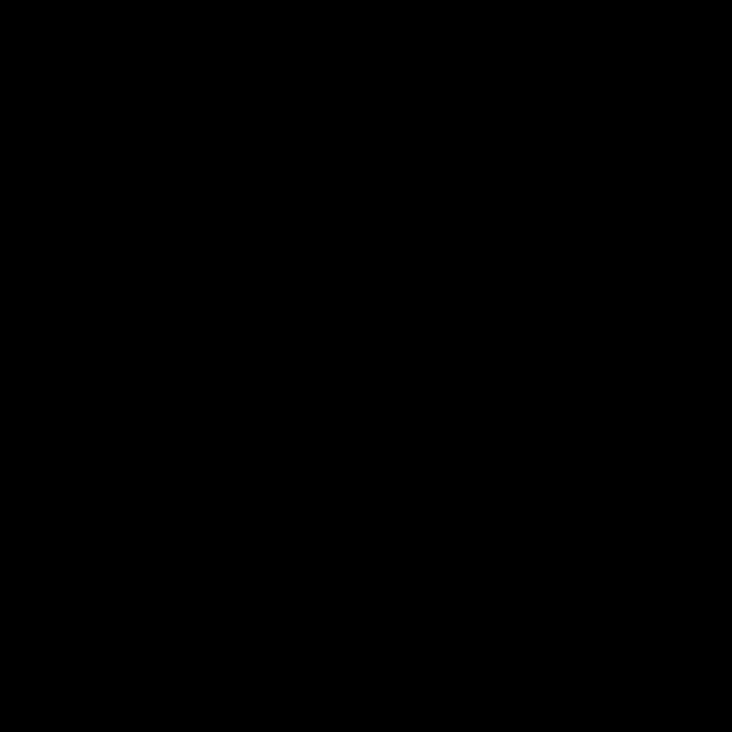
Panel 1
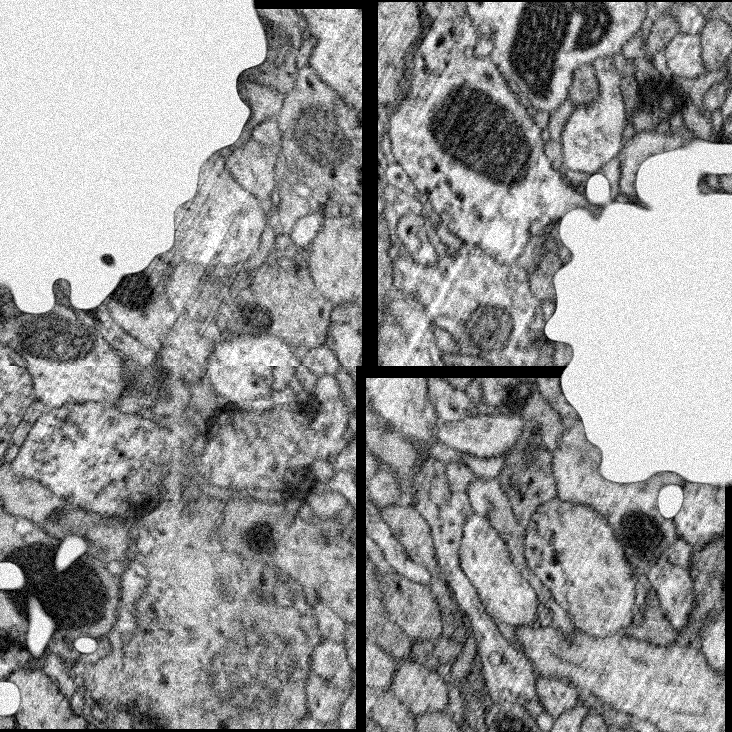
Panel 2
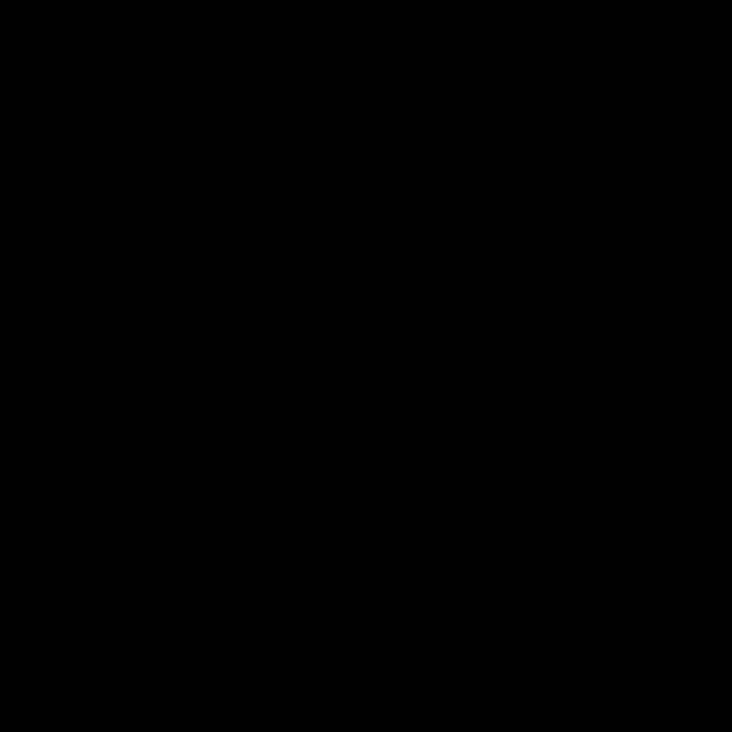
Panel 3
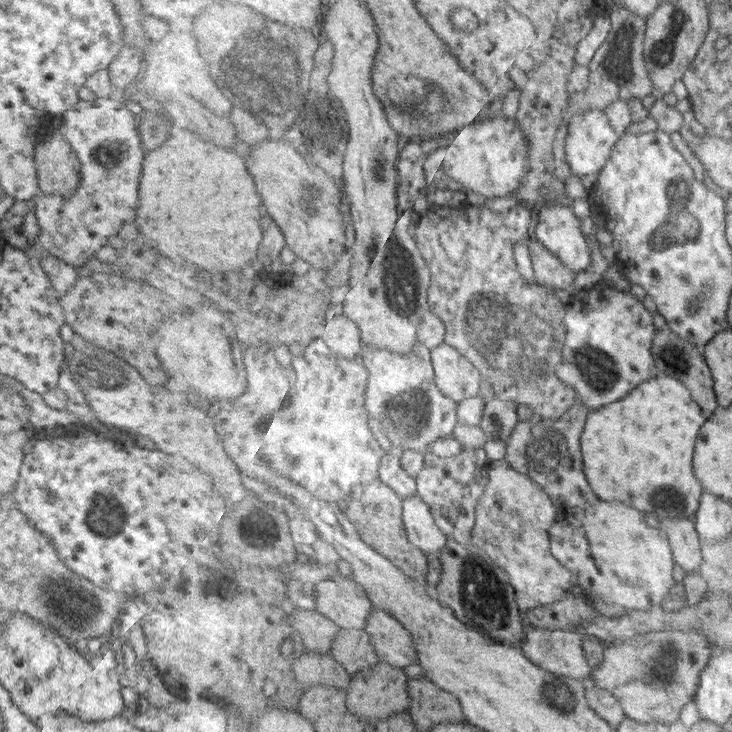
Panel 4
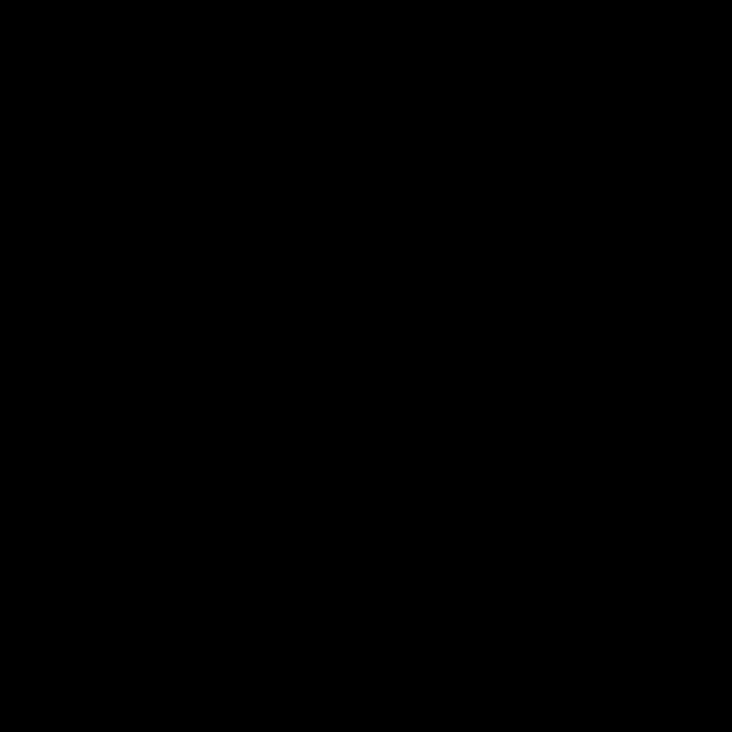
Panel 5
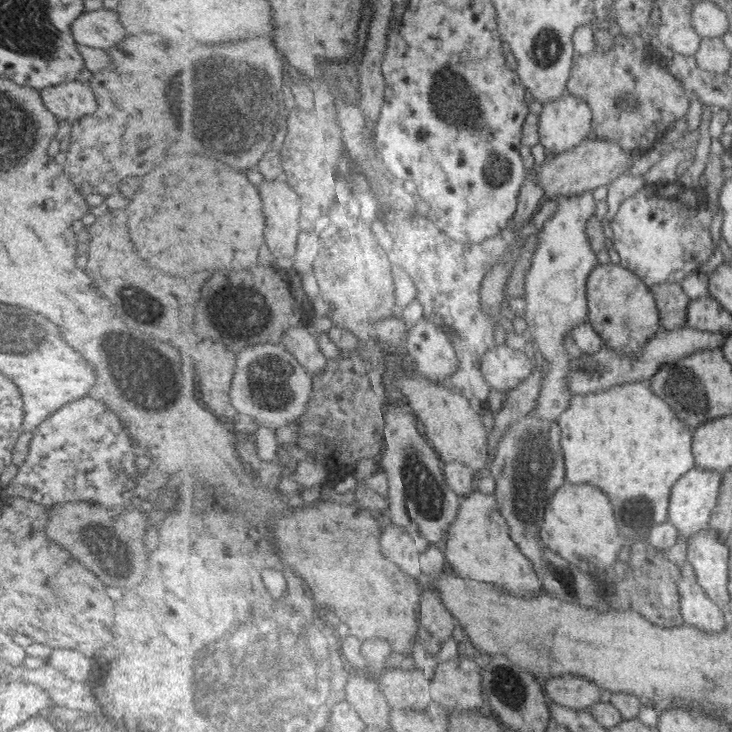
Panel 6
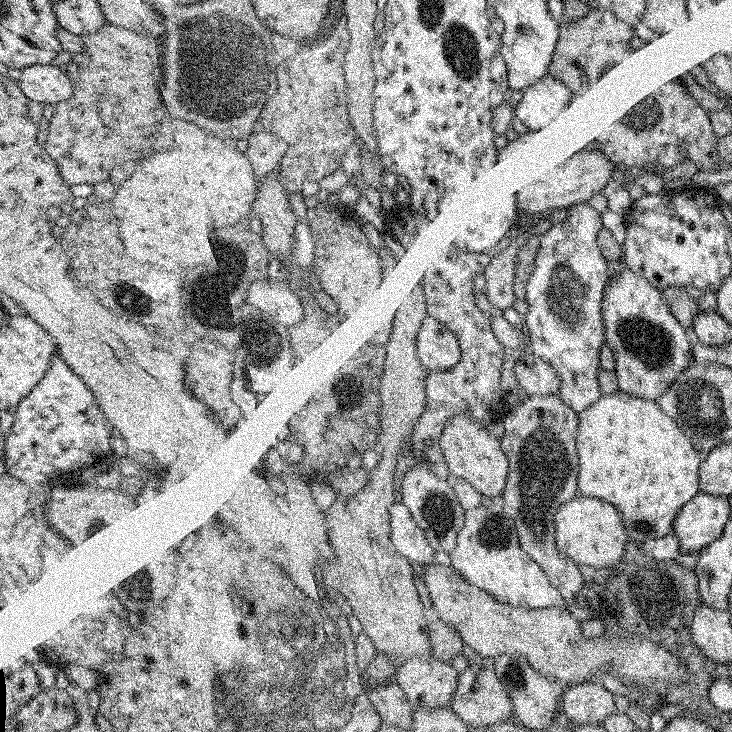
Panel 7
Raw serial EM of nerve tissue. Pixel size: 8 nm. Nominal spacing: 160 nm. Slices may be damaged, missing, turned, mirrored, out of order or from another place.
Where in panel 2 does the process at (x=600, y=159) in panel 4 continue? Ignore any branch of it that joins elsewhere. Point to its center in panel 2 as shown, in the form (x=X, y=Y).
(x=595, y=135)

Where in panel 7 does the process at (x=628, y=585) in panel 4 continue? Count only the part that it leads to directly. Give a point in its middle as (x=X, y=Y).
(x=592, y=532)

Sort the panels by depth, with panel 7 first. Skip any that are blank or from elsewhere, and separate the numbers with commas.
7, 6, 2, 4

